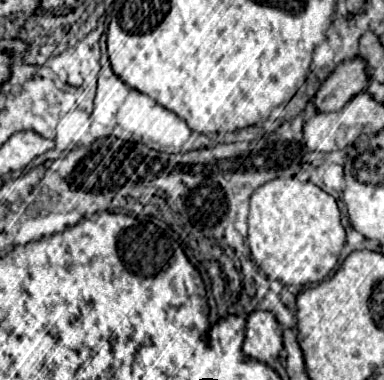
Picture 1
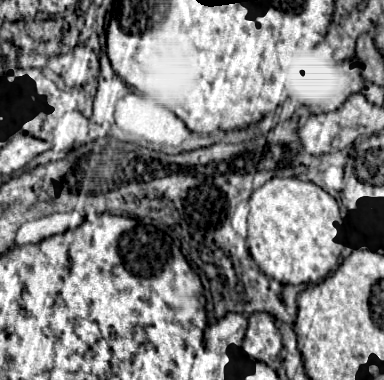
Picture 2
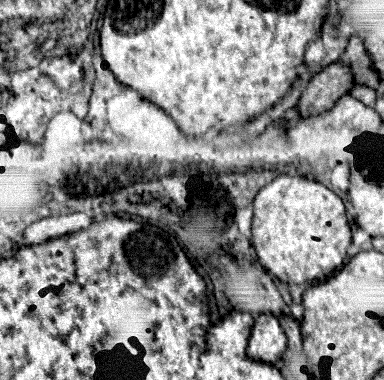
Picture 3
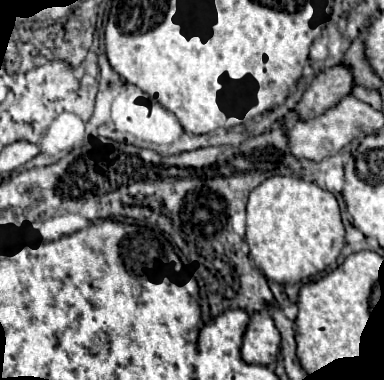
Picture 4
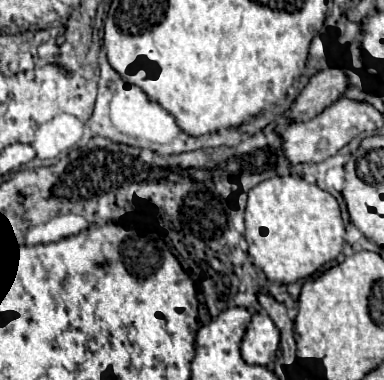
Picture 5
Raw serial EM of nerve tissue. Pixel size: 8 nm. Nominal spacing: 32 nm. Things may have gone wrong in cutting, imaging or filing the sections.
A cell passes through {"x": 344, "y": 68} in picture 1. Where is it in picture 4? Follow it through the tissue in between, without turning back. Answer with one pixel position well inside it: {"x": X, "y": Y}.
{"x": 329, "y": 87}

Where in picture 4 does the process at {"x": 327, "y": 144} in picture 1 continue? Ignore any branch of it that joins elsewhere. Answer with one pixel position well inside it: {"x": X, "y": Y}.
{"x": 314, "y": 140}

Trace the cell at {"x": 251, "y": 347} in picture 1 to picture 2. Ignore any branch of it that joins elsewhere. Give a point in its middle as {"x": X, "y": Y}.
{"x": 263, "y": 342}

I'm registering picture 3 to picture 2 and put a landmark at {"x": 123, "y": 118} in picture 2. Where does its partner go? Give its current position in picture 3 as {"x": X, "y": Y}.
{"x": 117, "y": 119}

